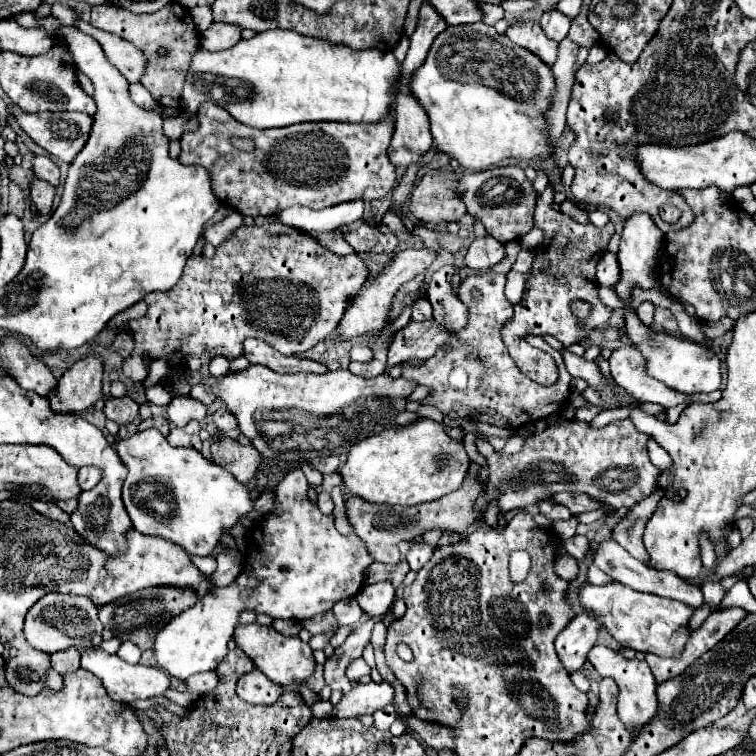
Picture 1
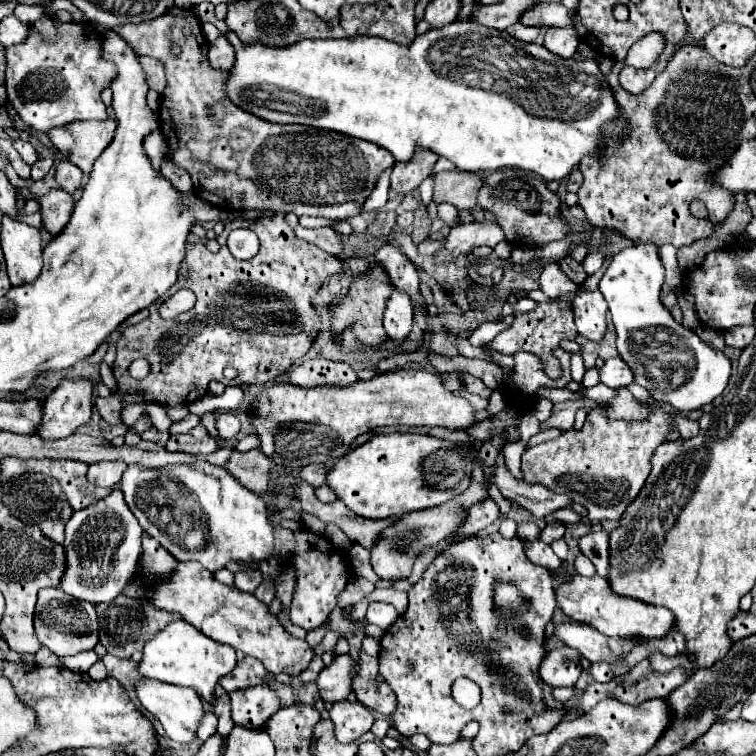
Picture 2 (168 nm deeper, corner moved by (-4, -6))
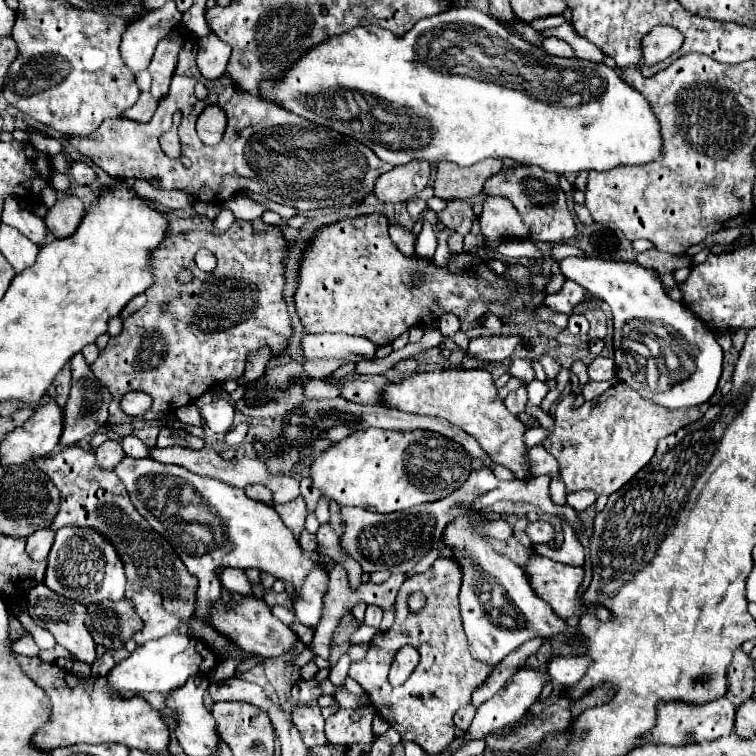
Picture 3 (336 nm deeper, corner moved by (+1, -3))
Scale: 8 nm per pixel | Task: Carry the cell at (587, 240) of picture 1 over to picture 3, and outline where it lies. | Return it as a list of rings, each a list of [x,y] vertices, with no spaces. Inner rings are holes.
[[[476,337],[468,345],[468,357],[482,359],[482,361],[504,361],[512,355],[520,337]]]

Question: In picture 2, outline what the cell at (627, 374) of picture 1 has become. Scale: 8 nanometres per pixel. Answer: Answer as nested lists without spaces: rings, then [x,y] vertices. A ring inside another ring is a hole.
[[[617,356],[607,360],[601,368],[599,368],[599,376],[601,382],[609,388],[619,388],[619,386],[629,386],[635,382],[631,368]]]

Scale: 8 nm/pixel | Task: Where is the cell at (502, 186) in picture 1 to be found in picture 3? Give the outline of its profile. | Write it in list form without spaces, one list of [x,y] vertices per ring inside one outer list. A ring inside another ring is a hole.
[[[520,165],[518,169],[504,169],[490,177],[484,185],[486,195],[502,195],[514,203],[522,221],[530,227],[534,241],[562,243],[576,231],[576,223],[566,205],[566,193],[560,187],[560,175],[538,169],[536,165]]]

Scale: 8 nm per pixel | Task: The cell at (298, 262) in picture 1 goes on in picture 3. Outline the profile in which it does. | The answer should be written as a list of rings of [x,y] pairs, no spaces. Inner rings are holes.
[[[260,219],[254,221],[234,221],[226,233],[214,235],[208,231],[190,231],[186,235],[166,235],[166,241],[158,245],[158,249],[150,257],[150,265],[154,267],[154,285],[146,291],[148,303],[132,313],[124,321],[124,329],[120,335],[110,337],[104,351],[100,351],[98,359],[90,365],[94,375],[114,393],[114,403],[110,403],[110,423],[130,423],[134,417],[126,415],[120,409],[120,397],[128,391],[144,391],[152,395],[154,405],[148,413],[142,415],[142,421],[158,419],[160,413],[168,413],[178,409],[180,397],[190,397],[196,401],[202,393],[214,387],[214,383],[222,383],[226,379],[240,379],[244,373],[246,353],[270,345],[272,351],[280,351],[286,347],[292,327],[286,311],[286,303],[282,299],[284,289],[284,269],[282,257],[286,239],[274,225],[266,225]],[[198,249],[212,249],[218,259],[218,265],[212,273],[204,273],[196,267],[194,255]],[[180,267],[190,267],[196,279],[188,285],[176,283],[176,273]],[[168,301],[168,311],[162,311],[162,303]]]

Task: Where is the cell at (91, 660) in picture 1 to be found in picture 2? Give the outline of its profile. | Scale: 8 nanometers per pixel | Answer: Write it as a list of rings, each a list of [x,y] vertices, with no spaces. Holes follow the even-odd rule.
[[[137,678],[133,682],[133,686],[135,686],[135,694],[137,694],[137,700],[141,702],[141,706],[145,710],[149,710],[163,724],[165,734],[171,740],[175,740],[179,744],[189,744],[197,738],[195,732],[203,718],[203,702],[201,702],[201,696],[193,688],[163,684],[159,680],[151,680],[151,678]]]

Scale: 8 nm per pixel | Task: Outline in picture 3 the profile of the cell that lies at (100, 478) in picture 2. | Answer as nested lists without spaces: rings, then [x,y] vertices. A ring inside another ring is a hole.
[[[108,439],[104,441],[98,449],[96,449],[96,459],[100,463],[100,467],[104,467],[106,471],[112,471],[114,465],[118,465],[118,461],[124,457],[122,445],[116,439]]]

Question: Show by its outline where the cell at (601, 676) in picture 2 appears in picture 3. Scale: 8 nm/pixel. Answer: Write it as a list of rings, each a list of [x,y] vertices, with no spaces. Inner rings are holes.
[[[560,655],[550,659],[550,663],[546,665],[546,671],[554,681],[562,685],[574,685],[582,679],[590,663],[592,661],[586,655]]]

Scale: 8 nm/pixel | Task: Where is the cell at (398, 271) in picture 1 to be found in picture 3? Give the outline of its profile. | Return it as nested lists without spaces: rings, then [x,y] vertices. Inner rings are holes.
[[[486,197],[484,211],[480,215],[480,231],[488,243],[526,239],[530,235],[530,229],[522,225],[512,201],[506,201],[504,197]]]

